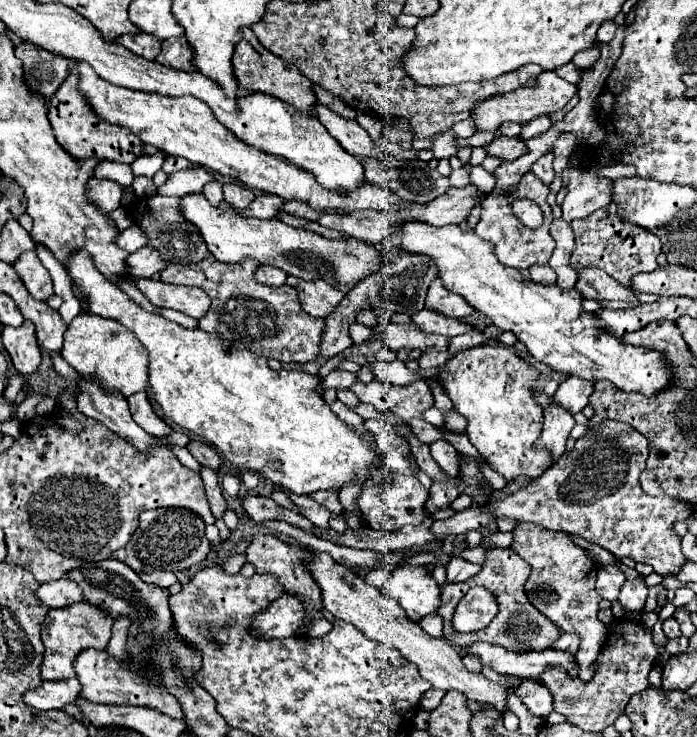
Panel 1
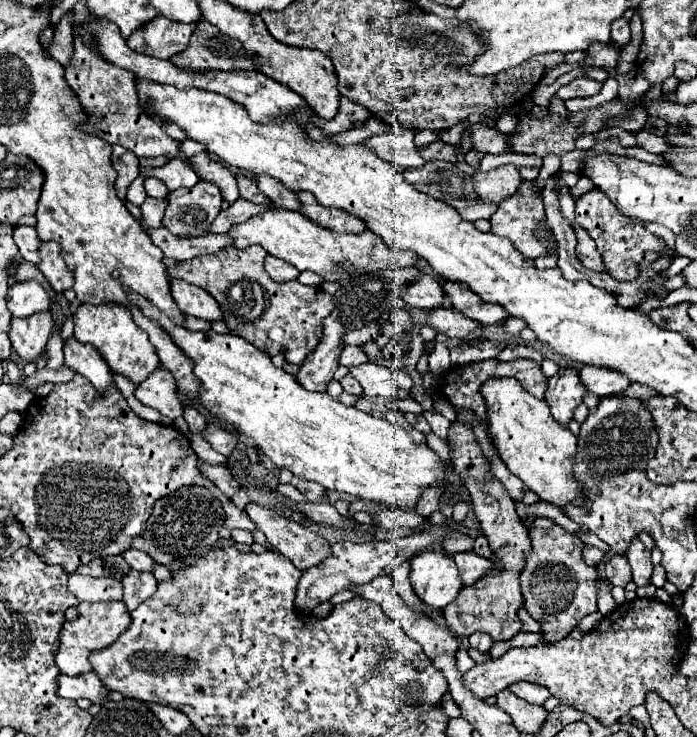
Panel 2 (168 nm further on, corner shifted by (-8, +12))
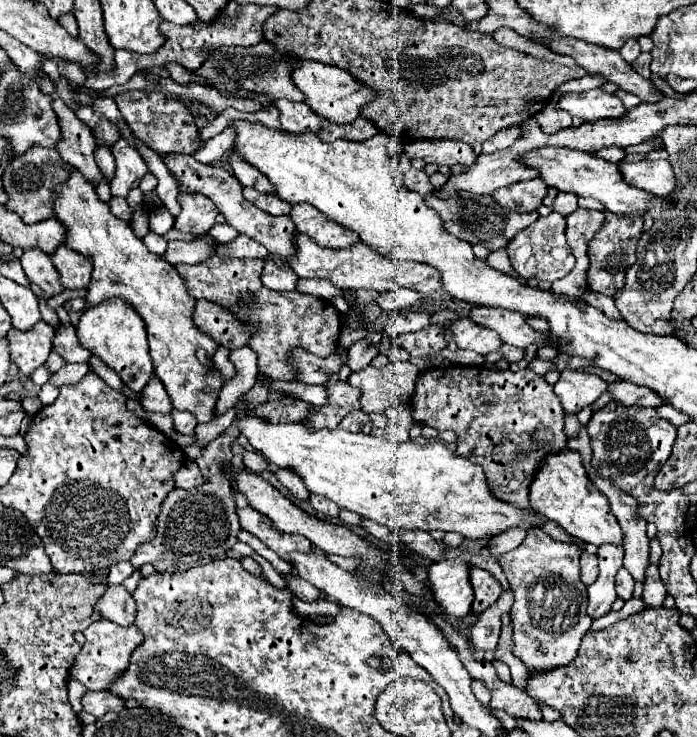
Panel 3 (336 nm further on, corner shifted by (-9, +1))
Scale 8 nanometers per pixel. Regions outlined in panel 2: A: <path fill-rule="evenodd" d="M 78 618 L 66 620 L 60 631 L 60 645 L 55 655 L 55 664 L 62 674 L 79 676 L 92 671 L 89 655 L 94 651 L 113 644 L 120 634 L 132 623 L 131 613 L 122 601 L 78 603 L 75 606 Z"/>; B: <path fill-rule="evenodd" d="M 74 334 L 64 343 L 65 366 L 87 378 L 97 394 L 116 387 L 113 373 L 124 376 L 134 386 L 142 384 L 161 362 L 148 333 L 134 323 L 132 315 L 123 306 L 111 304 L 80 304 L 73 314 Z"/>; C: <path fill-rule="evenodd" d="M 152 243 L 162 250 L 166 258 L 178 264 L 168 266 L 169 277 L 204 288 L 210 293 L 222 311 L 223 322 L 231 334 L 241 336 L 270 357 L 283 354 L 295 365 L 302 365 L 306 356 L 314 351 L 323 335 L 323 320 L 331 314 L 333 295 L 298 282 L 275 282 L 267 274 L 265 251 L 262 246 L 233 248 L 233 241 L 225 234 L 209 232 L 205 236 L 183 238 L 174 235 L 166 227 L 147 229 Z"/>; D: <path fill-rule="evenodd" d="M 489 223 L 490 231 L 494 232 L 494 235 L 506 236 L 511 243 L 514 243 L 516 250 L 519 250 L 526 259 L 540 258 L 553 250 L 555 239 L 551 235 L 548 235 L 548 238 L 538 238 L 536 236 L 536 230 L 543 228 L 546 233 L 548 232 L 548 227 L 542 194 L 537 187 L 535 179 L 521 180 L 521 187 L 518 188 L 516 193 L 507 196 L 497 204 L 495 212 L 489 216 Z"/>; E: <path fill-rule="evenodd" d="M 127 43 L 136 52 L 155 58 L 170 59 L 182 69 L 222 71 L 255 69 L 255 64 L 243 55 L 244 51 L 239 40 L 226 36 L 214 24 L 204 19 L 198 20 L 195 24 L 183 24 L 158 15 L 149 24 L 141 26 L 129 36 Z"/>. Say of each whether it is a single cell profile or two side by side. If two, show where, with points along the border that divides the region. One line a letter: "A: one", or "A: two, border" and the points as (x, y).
A: one
B: two, border (73, 337), (82, 343), (88, 343), (113, 372)
C: two, border (231, 246), (226, 246), (212, 254), (196, 255), (193, 258), (183, 259), (178, 262)
D: one
E: two, border (195, 24), (187, 45), (181, 51), (168, 58)

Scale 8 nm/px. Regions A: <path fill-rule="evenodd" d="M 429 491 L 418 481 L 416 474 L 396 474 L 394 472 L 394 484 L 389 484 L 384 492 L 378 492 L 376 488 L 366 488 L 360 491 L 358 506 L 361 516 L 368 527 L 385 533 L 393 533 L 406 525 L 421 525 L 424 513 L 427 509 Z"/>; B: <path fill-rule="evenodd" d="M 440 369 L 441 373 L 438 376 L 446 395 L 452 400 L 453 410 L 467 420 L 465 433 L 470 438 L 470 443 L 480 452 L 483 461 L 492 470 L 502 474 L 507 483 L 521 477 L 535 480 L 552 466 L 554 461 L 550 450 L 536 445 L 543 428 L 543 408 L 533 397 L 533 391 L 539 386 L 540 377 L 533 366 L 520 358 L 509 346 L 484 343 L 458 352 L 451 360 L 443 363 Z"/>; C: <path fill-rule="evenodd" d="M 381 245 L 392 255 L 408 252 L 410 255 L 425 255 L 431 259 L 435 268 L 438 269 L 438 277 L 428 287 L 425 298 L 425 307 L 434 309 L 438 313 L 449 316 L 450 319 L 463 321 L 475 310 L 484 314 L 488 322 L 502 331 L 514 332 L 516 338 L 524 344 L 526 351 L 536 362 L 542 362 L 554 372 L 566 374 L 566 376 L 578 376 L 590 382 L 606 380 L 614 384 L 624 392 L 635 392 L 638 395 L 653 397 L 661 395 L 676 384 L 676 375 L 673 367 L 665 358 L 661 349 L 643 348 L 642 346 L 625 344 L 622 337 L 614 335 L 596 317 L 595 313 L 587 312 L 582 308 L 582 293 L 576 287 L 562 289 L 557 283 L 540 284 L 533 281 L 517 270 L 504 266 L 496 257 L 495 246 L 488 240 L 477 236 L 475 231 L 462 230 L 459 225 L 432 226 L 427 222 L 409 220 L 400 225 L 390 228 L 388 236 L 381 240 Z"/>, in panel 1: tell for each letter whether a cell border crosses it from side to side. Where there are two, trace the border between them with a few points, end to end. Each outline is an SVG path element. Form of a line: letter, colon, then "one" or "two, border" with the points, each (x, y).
A: one
B: one
C: two, border (438, 276), (444, 287), (459, 294), (474, 310)

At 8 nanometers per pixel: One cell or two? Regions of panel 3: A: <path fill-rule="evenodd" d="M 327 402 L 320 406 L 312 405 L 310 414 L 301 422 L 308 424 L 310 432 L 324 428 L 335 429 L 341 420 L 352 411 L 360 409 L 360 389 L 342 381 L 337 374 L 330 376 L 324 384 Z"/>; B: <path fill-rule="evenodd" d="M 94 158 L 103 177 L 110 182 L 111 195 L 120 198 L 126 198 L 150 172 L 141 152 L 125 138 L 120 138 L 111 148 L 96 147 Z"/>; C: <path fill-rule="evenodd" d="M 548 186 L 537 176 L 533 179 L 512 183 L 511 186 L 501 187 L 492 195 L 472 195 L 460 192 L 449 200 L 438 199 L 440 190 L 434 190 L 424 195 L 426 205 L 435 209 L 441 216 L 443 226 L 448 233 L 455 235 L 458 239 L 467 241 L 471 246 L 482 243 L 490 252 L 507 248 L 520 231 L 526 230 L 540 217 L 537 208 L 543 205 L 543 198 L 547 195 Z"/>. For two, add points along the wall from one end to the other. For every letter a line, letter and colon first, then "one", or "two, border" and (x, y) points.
A: one
B: two, border (110, 148), (115, 163), (114, 176), (110, 181)
C: two, border (492, 195), (501, 206), (509, 210), (521, 212), (535, 210)

